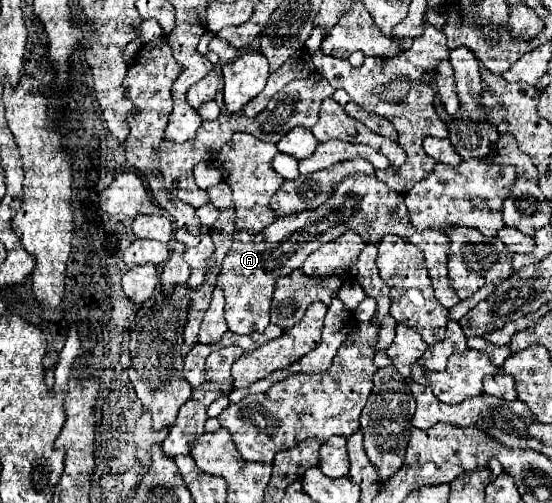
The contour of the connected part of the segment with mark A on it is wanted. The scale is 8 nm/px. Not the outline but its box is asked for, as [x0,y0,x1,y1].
[217,175,459,335]

